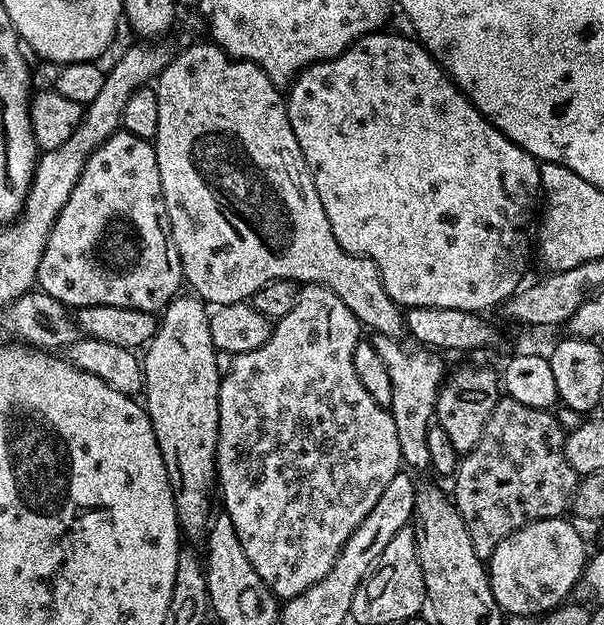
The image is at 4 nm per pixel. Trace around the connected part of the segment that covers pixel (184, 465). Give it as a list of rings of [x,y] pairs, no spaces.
[[[190,293],[179,294],[161,312],[158,331],[146,344],[141,356],[146,416],[152,421],[152,429],[156,433],[164,465],[168,469],[168,477],[174,490],[174,504],[178,510],[178,525],[185,534],[187,531],[188,534],[198,537],[205,536],[212,516],[210,490],[213,487],[215,490],[216,487],[220,421],[218,394],[222,384],[216,373],[216,350],[209,323],[208,307],[203,300]]]

